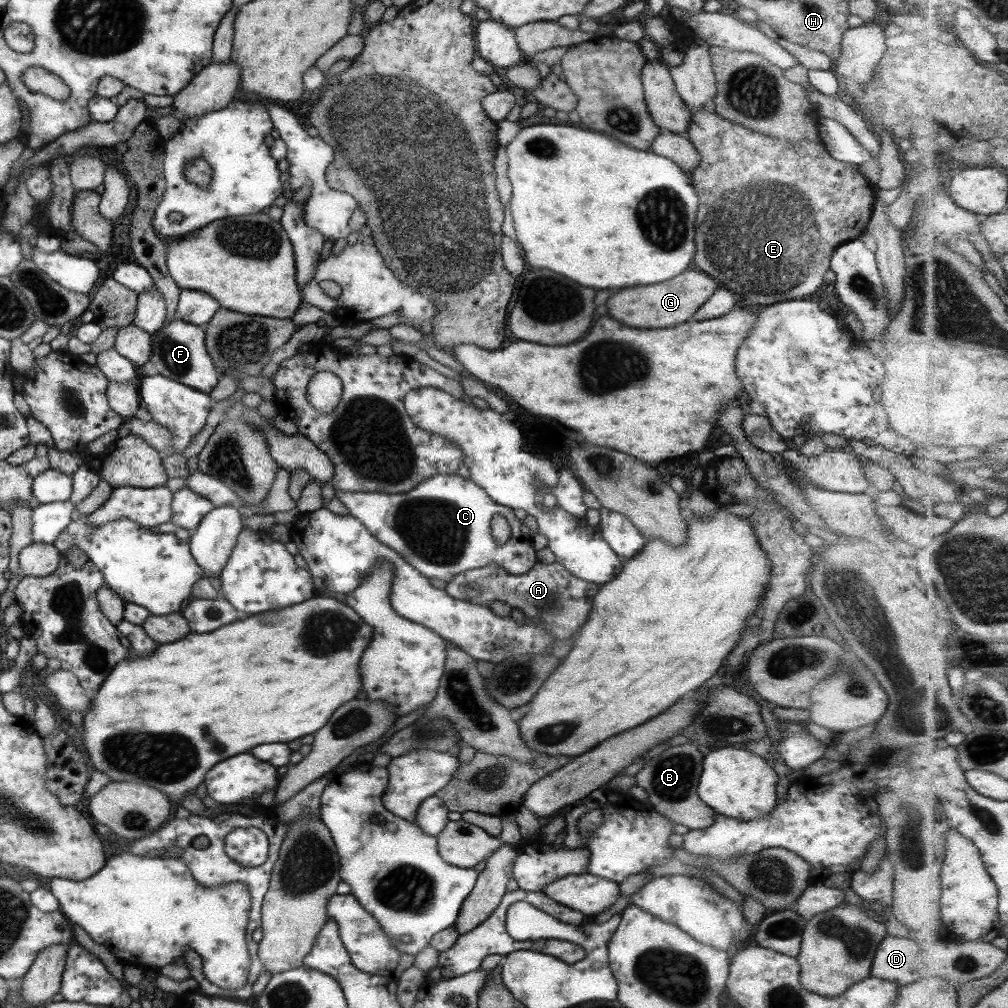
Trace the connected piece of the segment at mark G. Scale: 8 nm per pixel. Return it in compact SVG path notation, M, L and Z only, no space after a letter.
M685 270L683 274L675 278L667 279L667 282L651 284L651 286L635 286L625 288L619 294L613 294L607 300L607 312L613 320L623 322L625 326L635 328L663 328L663 326L675 326L692 318L713 291L719 287L718 282L705 273L695 270Z

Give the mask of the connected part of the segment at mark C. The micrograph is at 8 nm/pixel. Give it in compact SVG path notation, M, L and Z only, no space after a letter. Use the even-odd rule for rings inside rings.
M460 475L431 476L419 482L415 488L399 494L335 490L334 496L347 508L349 515L363 523L371 536L401 555L409 566L427 578L438 578L447 583L459 572L481 568L491 563L499 565L499 568L512 575L525 574L538 561L530 538L521 534L522 520L516 518L512 510L493 502L480 486L471 482L471 479L464 480ZM495 514L505 517L509 525L510 537L503 544L498 544L491 536L491 517Z

